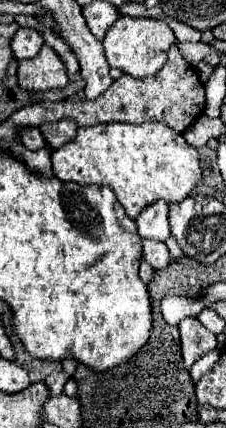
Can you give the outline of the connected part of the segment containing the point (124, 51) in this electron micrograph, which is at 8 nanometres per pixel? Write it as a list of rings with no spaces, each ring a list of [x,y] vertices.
[[[121,16],[107,32],[103,38],[105,46],[105,56],[111,68],[119,68],[127,72],[129,76],[135,78],[145,78],[163,68],[167,62],[167,52],[175,44],[175,36],[171,28],[163,20],[153,20],[153,18],[129,18]]]

